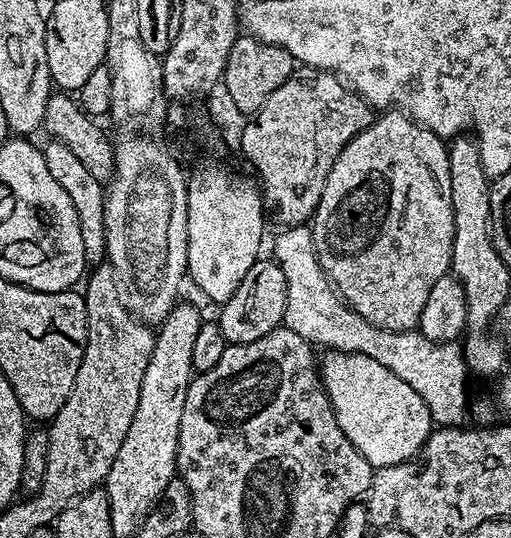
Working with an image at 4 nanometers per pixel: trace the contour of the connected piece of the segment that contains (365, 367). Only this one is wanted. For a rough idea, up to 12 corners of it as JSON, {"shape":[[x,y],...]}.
{"shape":[[324,353],[322,386],[374,469],[412,459],[426,401],[369,355]]}

